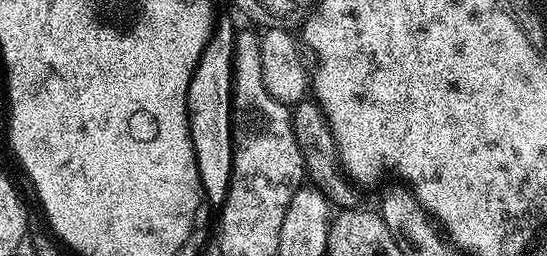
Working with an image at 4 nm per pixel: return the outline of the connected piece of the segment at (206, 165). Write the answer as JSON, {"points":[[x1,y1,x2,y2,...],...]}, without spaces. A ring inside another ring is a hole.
{"points":[[230,18,217,20,187,91,188,122,195,147,195,159,198,161,200,186,207,202,214,207,223,204,232,176,231,100,235,32,236,25,233,25]]}

